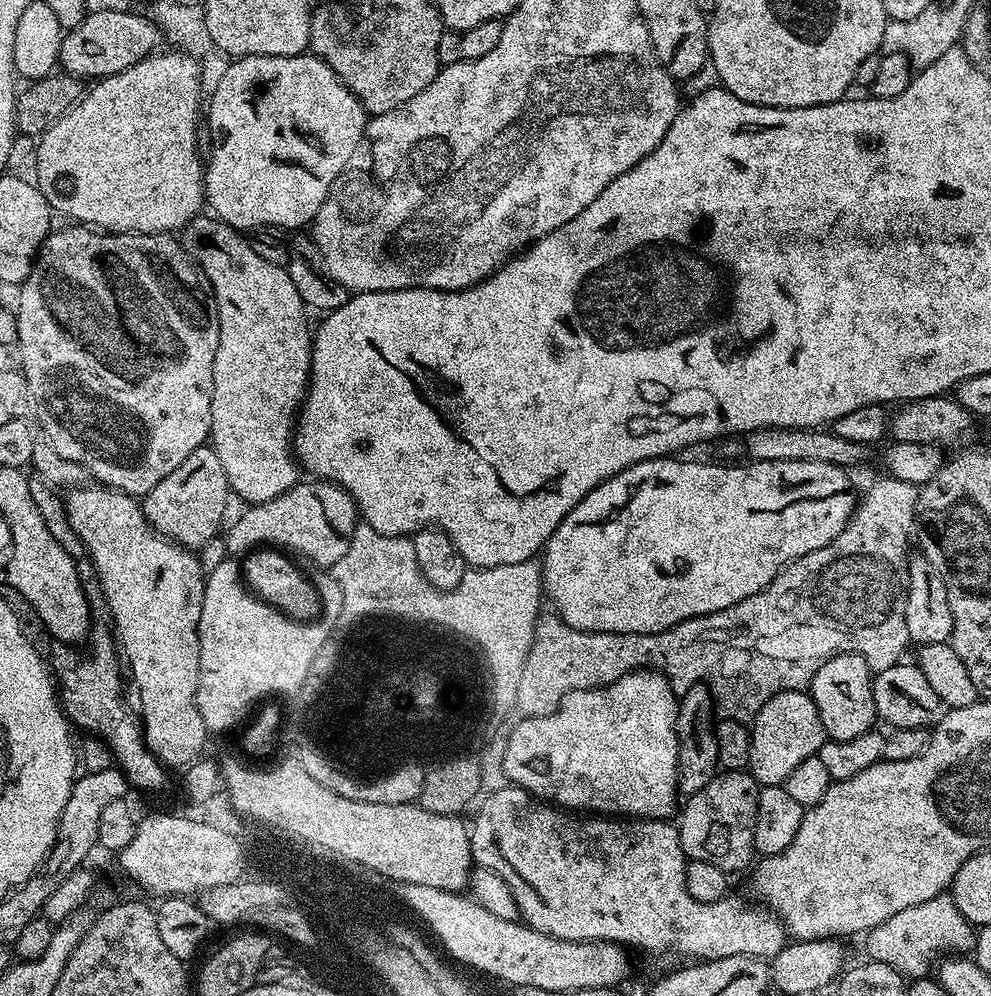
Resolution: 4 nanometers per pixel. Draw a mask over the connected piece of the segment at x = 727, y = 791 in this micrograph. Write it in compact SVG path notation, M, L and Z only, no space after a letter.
M724 770L706 782L702 790L687 797L678 812L680 841L685 857L710 862L710 866L718 866L718 870L729 874L740 872L744 867L747 869L754 857L752 843L760 789L761 785L756 783L751 772Z

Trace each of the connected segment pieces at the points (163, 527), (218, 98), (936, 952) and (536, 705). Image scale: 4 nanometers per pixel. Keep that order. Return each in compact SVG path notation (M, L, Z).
M205 446L194 450L194 454L190 454L182 466L178 466L178 470L166 474L166 478L162 478L162 482L158 482L158 486L154 486L154 490L142 498L142 507L153 530L161 532L175 544L198 550L221 531L225 523L224 511L228 508L228 496L230 489L226 470L222 470L222 462L214 449Z
M301 54L298 56L241 56L233 59L232 64L220 76L212 97L206 100L206 125L213 136L213 150L206 157L204 170L204 199L207 207L219 220L237 230L251 230L258 226L278 226L285 230L300 230L311 225L315 220L322 202L330 194L334 182L342 175L344 169L357 159L362 145L365 143L364 127L370 119L360 99L330 70L330 66L318 56Z
M949 893L935 896L909 910L894 914L886 922L865 933L866 956L874 961L896 968L909 979L923 979L933 962L945 954L962 954L973 947L974 928L954 905Z
M885 475L883 479L878 481L877 484L870 485L868 493L859 497L856 511L849 518L848 525L844 527L842 534L838 534L838 538L834 538L834 542L822 546L822 550L814 550L802 558L790 561L758 594L750 594L750 598L742 598L742 602L738 602L721 612L715 612L709 616L694 616L690 620L683 620L681 624L666 629L665 632L657 632L654 636L618 634L617 632L583 632L577 628L572 628L562 618L560 621L554 622L554 614L541 615L540 618L544 621L544 624L540 624L540 640L535 639L536 648L532 648L532 660L528 660L528 672L524 672L524 680L520 680L520 708L528 708L528 712L538 712L541 716L545 716L553 712L571 692L586 690L587 688L603 688L606 684L615 684L616 680L622 678L627 672L651 666L653 669L663 672L676 686L680 686L680 684L691 686L705 680L712 693L715 711L723 719L748 722L758 714L758 710L762 710L762 706L766 702L770 702L770 698L774 698L774 694L794 690L795 688L807 689L812 683L818 666L822 666L822 662L826 662L832 656L837 656L843 652L857 652L872 667L873 673L890 670L890 666L901 663L903 656L900 655L903 654L904 647L909 647L910 644L908 631L906 630L908 561L910 559L908 535L911 532L913 535L914 525L917 523L916 503L920 497L920 488L915 484L902 482L898 478L889 475Z

